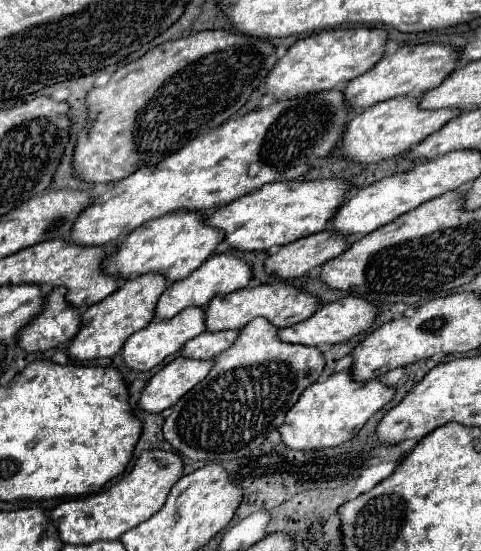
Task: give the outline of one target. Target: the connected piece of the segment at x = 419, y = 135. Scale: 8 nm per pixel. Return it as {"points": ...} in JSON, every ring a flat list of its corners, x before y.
{"points":[[407,95,407,97,387,99,373,107,367,107,363,113,355,115,349,121,347,131,343,135,343,151,341,153,347,159,357,161,357,163,377,163,377,161,383,161,383,159,389,159,389,157,409,151,413,145,427,139,431,133,441,129,447,121,451,121,457,115,461,115,459,109,451,109,451,111,421,109,419,97]]}

